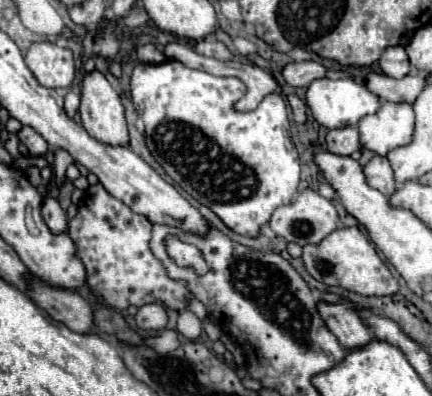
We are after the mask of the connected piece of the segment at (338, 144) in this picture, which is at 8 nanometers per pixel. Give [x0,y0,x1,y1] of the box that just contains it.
[327,126,361,156]

